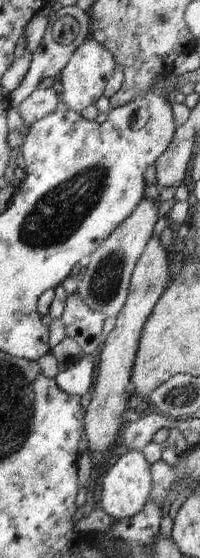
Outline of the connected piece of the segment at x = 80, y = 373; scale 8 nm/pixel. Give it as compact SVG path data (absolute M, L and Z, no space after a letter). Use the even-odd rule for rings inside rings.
M86 355L83 360L79 360L73 368L69 370L59 371L55 376L57 386L66 393L75 396L83 396L91 384L93 384L93 374L95 374L96 355Z

